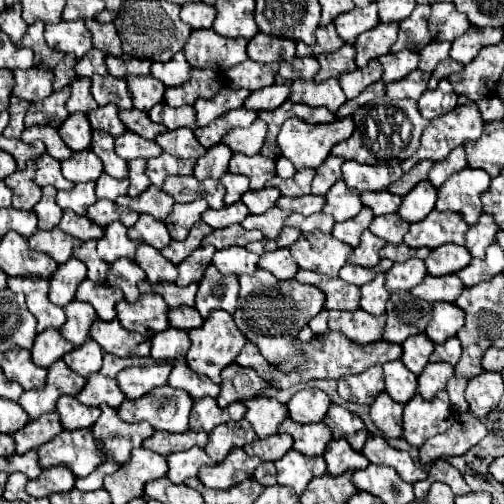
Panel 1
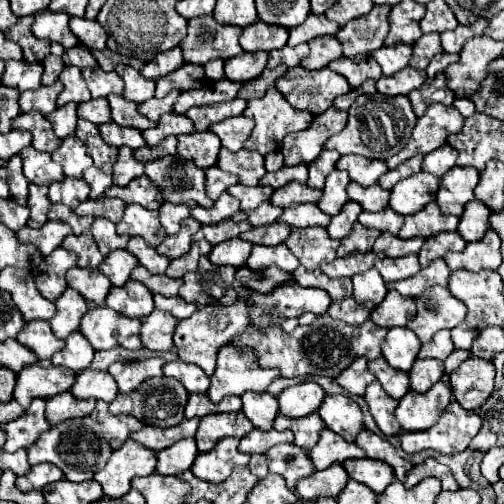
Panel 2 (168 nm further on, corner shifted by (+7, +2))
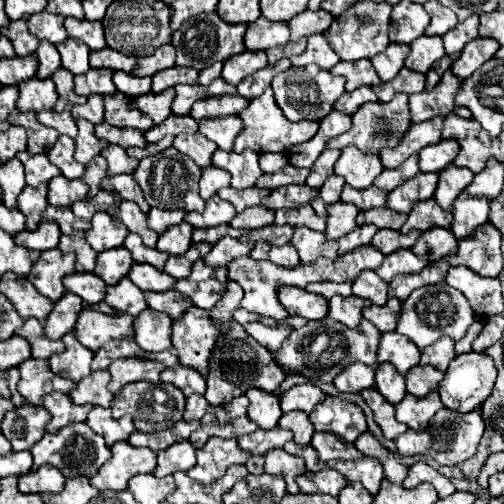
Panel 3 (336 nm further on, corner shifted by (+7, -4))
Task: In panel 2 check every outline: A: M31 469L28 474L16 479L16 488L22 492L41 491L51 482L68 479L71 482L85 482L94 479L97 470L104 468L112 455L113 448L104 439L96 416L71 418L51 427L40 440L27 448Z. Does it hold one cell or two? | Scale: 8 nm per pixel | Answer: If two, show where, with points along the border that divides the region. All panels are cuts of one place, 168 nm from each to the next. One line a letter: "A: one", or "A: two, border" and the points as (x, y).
A: two, border (31, 466), (43, 461), (51, 462), (61, 471), (65, 478)

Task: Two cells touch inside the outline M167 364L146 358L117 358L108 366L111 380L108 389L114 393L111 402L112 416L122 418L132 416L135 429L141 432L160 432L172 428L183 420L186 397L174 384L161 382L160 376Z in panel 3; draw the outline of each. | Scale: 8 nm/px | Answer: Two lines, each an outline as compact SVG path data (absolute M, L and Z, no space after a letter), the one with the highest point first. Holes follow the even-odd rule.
M117 358L108 366L108 372L111 375L108 389L116 395L128 383L143 380L159 382L161 373L164 371L166 365L146 358Z
M150 380L136 381L126 384L117 392L111 402L112 416L122 418L132 416L135 429L141 432L160 432L172 428L174 424L183 420L186 397L174 384L167 382L150 382Z

